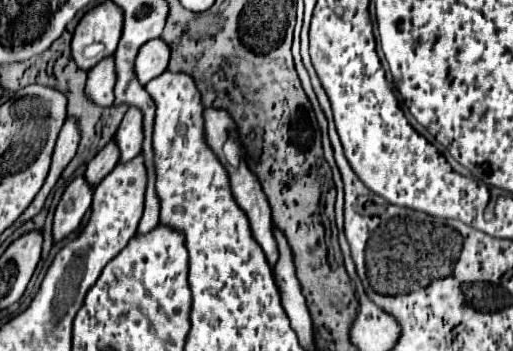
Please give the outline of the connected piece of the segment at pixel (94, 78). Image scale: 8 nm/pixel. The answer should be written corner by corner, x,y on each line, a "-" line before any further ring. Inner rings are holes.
102,59
94,69
88,71
86,97
100,105
110,107
114,103
114,59

